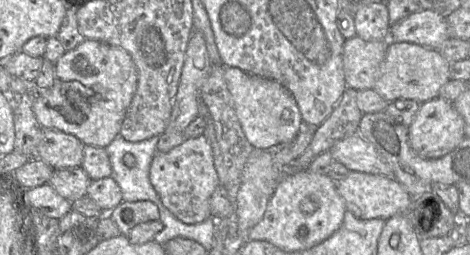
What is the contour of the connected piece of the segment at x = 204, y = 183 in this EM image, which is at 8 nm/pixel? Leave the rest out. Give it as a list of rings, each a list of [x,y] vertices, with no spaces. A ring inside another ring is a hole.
[[[204,135],[186,138],[168,152],[156,152],[149,178],[163,205],[186,224],[200,223],[210,217],[210,198],[220,184],[213,160],[212,148]]]

